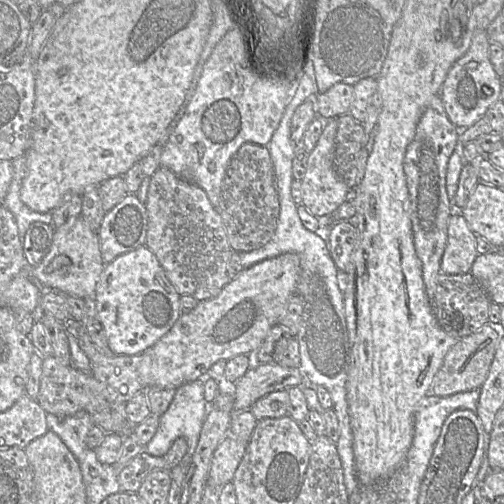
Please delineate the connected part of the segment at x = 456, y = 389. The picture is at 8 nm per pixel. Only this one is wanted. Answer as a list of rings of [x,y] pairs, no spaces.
[[[488,322],[476,332],[458,339],[445,355],[443,363],[432,382],[430,393],[445,397],[480,389],[487,379],[501,335],[503,335],[501,331]]]

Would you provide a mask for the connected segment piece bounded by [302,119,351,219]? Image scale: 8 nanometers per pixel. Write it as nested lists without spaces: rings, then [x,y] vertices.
[[[337,119],[325,120],[325,128],[312,152],[310,152],[307,170],[302,180],[302,205],[314,216],[328,219],[346,200],[349,188],[338,175],[335,168],[335,137]]]

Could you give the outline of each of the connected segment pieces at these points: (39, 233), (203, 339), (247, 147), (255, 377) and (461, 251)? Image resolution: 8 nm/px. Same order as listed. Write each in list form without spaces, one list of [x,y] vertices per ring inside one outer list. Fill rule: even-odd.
[[[33,222],[23,241],[24,255],[29,267],[36,267],[49,252],[54,237],[54,227],[44,222]]]
[[[285,253],[243,269],[223,287],[217,296],[199,301],[190,312],[181,314],[171,329],[153,346],[137,354],[140,358],[137,367],[139,382],[144,388],[159,387],[176,390],[183,384],[204,379],[207,371],[217,361],[228,361],[238,355],[247,355],[256,351],[270,329],[284,316],[290,298],[296,293],[299,274],[300,258],[295,253]]]
[[[244,143],[231,158],[222,182],[219,213],[235,252],[249,252],[267,244],[278,224],[280,203],[274,167],[266,146]]]
[[[279,363],[252,366],[233,386],[234,413],[249,410],[260,398],[271,392],[302,386],[299,368],[284,367]]]
[[[460,211],[453,212],[448,222],[441,271],[450,275],[468,273],[477,256],[476,234],[469,228]]]

